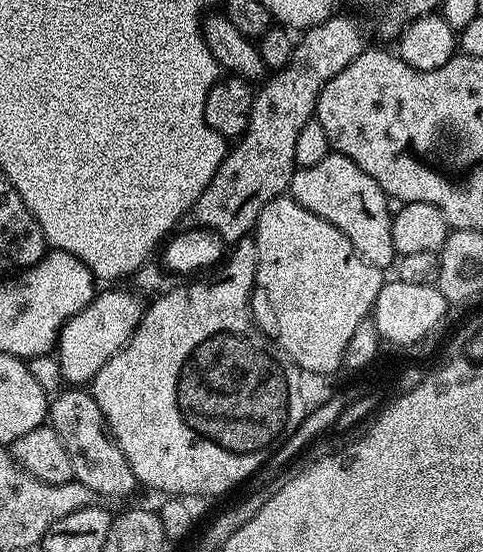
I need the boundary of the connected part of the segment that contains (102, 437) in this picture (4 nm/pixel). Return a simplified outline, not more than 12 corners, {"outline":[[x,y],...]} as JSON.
{"outline":[[86,389],[49,402],[74,481],[100,499],[137,489],[106,416]]}

